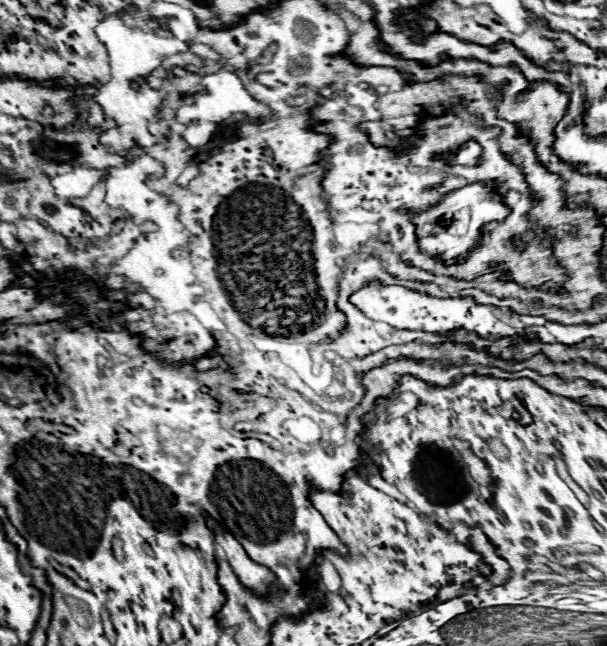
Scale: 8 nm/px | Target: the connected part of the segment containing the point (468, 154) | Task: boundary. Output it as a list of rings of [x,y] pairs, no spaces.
[[[468,140],[458,152],[456,152],[456,164],[460,166],[478,166],[482,156],[482,146],[476,140]]]

